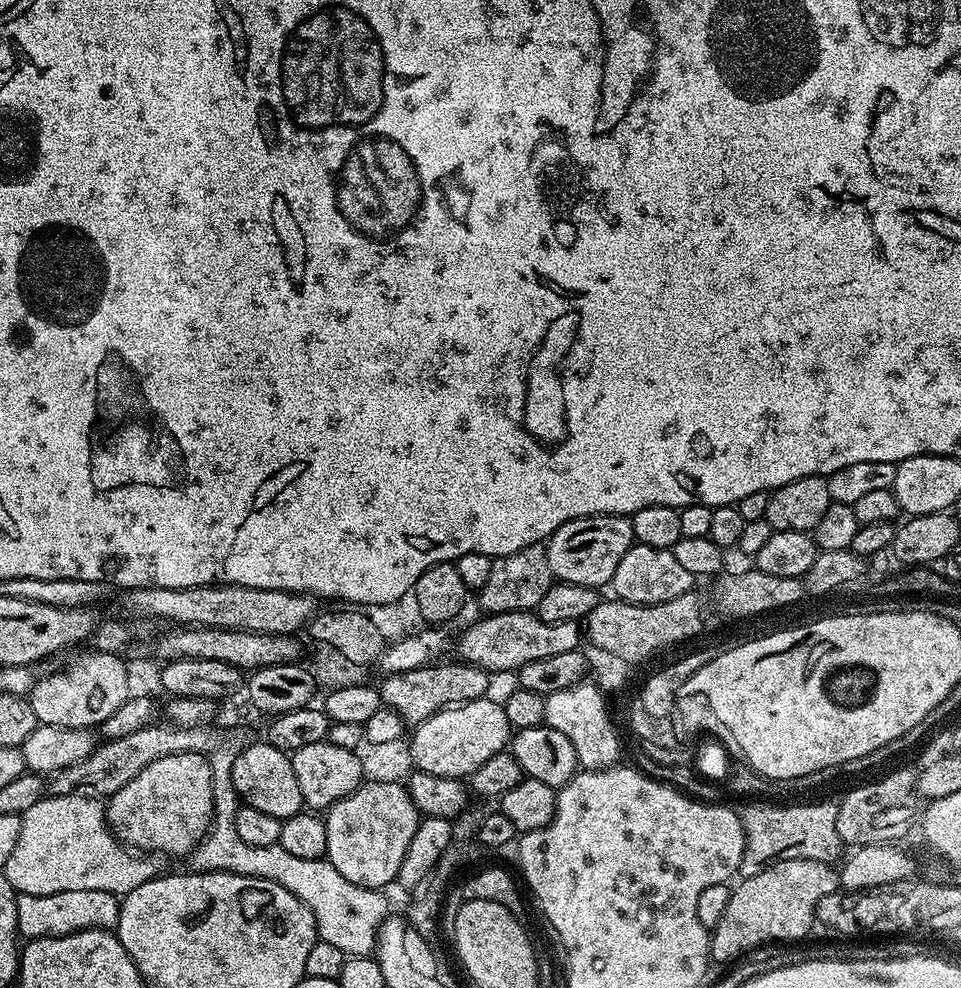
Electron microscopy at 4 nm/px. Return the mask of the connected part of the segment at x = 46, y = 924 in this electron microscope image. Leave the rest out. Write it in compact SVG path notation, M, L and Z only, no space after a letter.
M68 890L50 895L22 895L16 897L17 931L25 939L65 936L86 928L115 929L120 917L119 897L102 890Z

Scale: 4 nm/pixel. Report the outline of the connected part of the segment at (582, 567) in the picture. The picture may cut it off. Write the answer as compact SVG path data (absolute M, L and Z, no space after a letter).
M583 516L561 526L548 537L548 561L553 577L565 584L577 584L597 590L611 585L614 570L622 562L622 554L634 543L632 522L626 516Z

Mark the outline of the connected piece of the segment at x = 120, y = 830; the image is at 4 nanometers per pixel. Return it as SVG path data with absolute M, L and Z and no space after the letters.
M199 752L170 754L150 762L138 778L130 778L122 790L107 797L106 815L116 839L129 849L161 857L187 857L212 824L211 759Z

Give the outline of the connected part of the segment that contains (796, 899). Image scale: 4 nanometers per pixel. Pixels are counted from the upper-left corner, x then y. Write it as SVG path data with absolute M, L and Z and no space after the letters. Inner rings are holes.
M790 858L789 860L779 860L774 864L768 865L767 868L764 868L758 874L754 874L753 876L745 876L739 882L740 885L735 885L732 888L732 897L730 898L730 902L726 906L726 911L722 913L722 922L718 922L718 926L714 929L711 929L710 932L710 956L713 961L716 960L720 964L724 964L727 960L735 961L737 958L735 956L740 956L743 952L748 952L751 948L758 949L761 946L764 946L769 941L769 937L775 936L791 936L792 939L795 936L800 935L805 929L808 929L808 923L811 920L812 908L813 904L816 904L816 900L819 900L820 896L824 895L825 892L831 892L833 884L836 884L840 876L838 875L837 869L830 864L823 864L822 862L807 860L806 858Z

